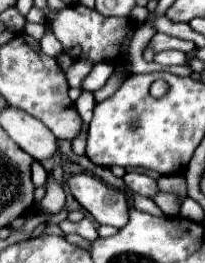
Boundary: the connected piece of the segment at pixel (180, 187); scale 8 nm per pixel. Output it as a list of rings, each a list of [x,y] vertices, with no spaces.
[[[169,175],[169,177],[161,177],[159,181],[161,191],[173,191],[177,195],[181,195],[183,199],[187,197],[187,187],[185,187],[185,177],[183,175]]]

